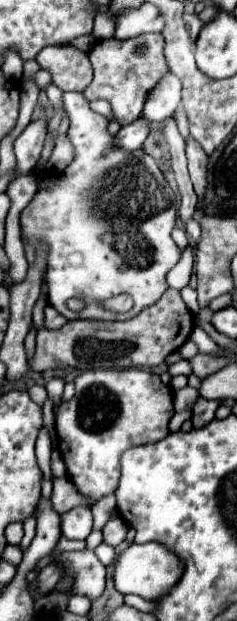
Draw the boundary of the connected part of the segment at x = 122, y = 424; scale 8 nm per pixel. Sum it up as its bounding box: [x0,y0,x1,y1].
[57,368,173,502]

